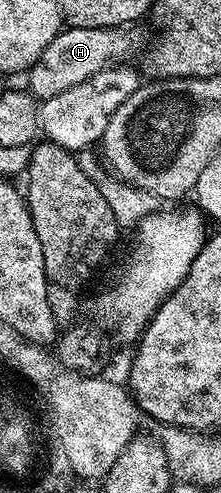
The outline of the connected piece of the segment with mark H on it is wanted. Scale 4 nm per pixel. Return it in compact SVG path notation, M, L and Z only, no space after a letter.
M126 26L124 28L71 28L62 27L51 42L47 42L47 50L39 54L33 67L28 69L28 91L40 101L61 94L86 81L92 74L99 74L104 68L120 65L123 60L133 55L144 42L145 38L140 27Z

